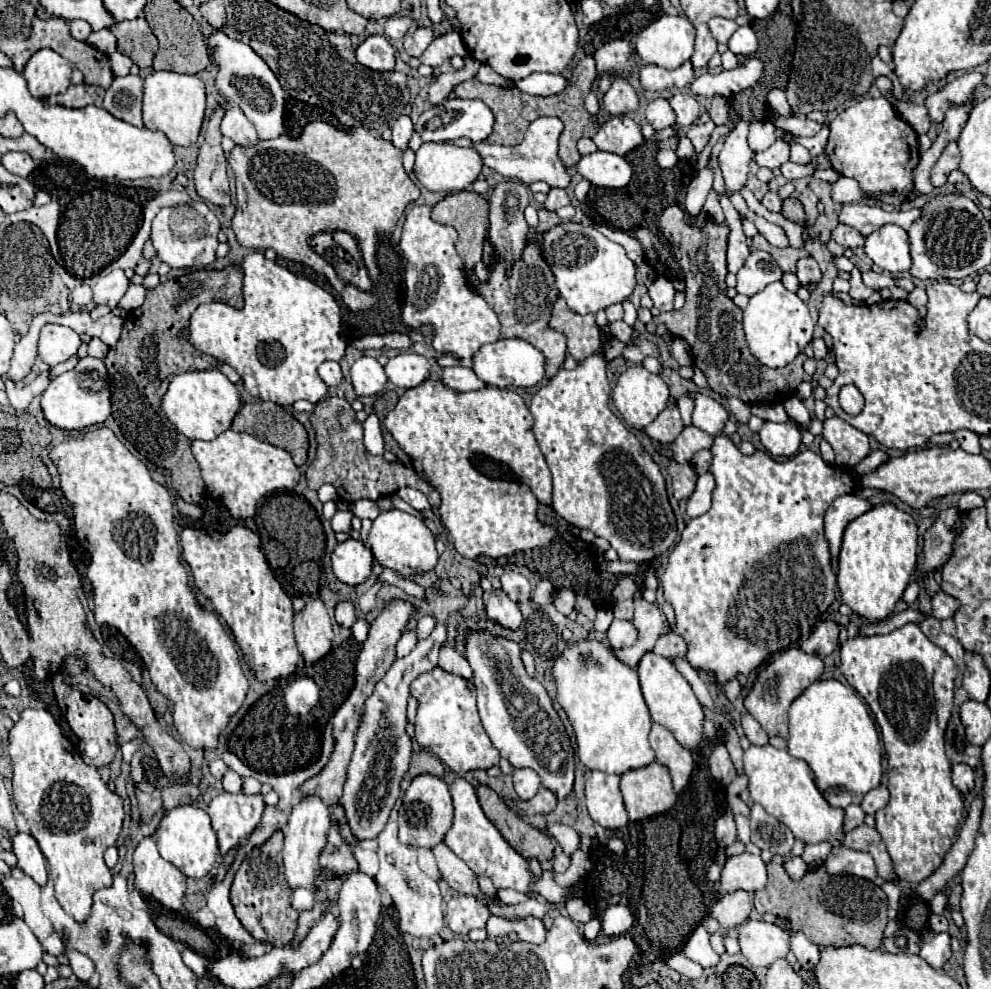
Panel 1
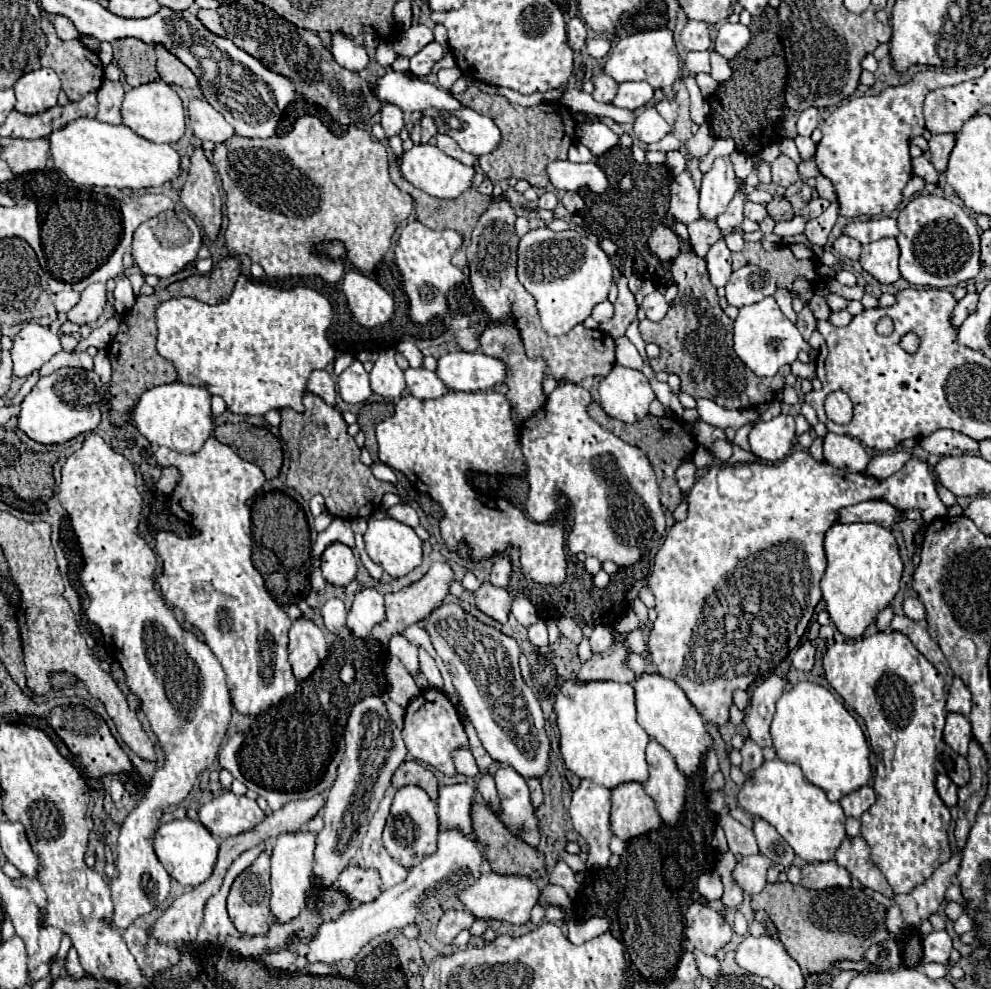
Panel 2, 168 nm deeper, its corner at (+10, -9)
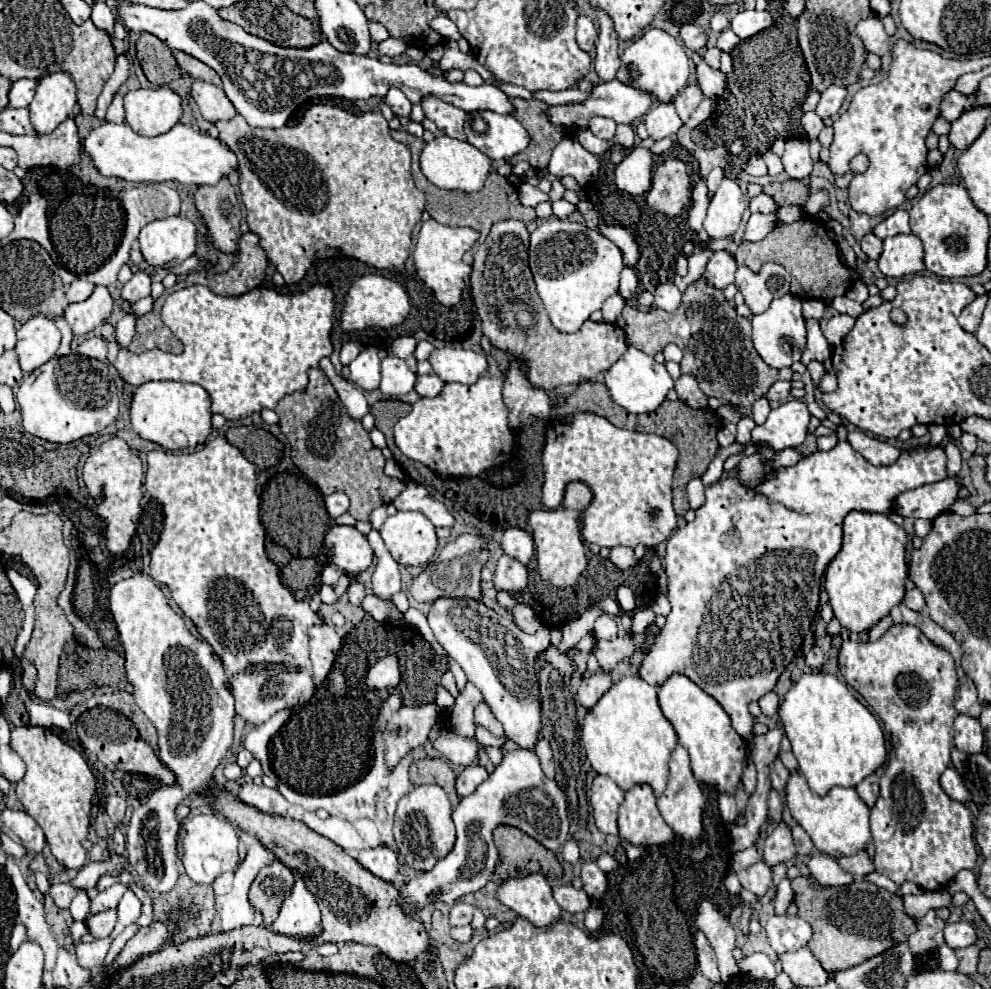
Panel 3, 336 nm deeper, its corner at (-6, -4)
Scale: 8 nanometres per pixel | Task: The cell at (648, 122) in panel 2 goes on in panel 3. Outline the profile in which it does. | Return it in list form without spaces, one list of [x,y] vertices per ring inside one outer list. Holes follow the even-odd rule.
[[[654,103],[644,115],[644,125],[652,139],[664,139],[678,133],[678,129],[682,127],[682,119],[678,117],[672,103]]]

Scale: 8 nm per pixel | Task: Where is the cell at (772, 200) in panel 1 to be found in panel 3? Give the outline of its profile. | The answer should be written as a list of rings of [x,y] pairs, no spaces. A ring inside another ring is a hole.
[[[762,193],[762,195],[758,195],[758,197],[754,197],[752,201],[750,201],[750,211],[752,213],[776,213],[776,201],[772,201],[772,197],[768,197],[766,193]]]

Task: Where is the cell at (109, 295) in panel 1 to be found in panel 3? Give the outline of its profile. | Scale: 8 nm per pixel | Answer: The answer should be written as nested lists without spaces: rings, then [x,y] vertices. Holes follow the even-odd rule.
[[[96,287],[86,301],[68,305],[64,317],[70,323],[74,335],[86,335],[96,327],[100,327],[110,317],[112,309],[114,297],[110,295],[108,287]]]

